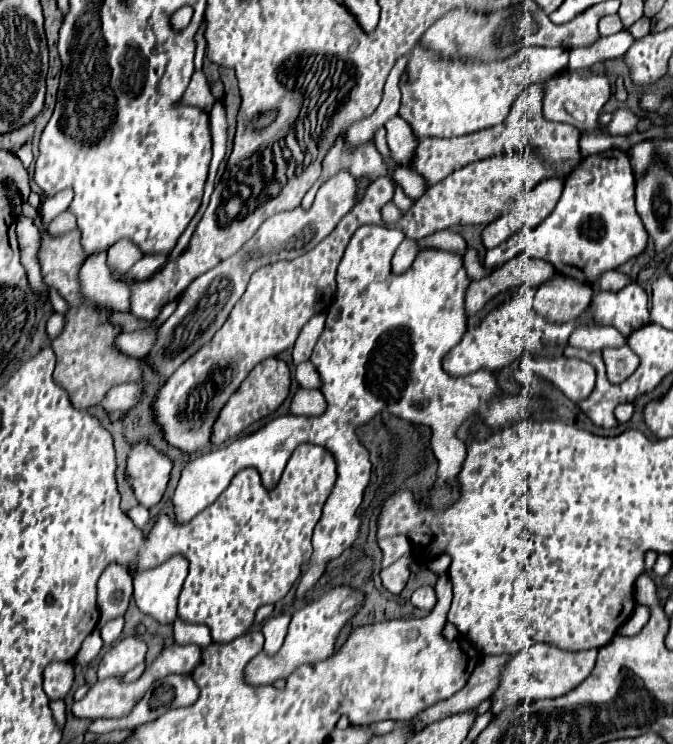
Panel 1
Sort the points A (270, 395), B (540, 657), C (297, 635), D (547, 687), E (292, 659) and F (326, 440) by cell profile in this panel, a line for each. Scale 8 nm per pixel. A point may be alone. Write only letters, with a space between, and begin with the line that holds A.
A
B D
C E
F

